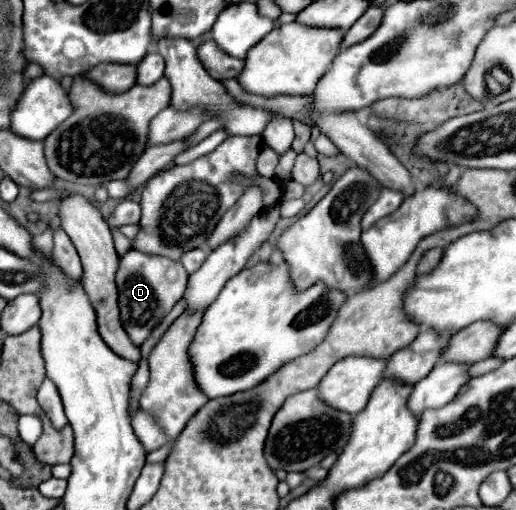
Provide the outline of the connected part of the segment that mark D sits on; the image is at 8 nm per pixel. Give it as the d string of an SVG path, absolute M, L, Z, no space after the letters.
M130 249L130 253L120 257L120 269L116 273L120 319L136 347L140 347L148 339L148 333L152 333L152 329L172 311L184 293L186 281L188 273L184 271L182 263L172 263L172 259L164 259L160 255L144 255L136 249Z

